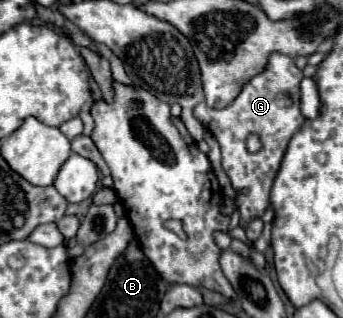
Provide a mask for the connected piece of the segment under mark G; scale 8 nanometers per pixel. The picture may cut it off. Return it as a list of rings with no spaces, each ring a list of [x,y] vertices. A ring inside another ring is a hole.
[[[276,53],[270,57],[266,71],[256,75],[230,107],[210,109],[206,103],[200,103],[194,111],[196,119],[200,119],[200,123],[216,137],[220,145],[222,169],[226,171],[232,187],[238,191],[236,207],[240,213],[240,227],[246,227],[268,209],[270,189],[288,141],[304,123],[304,115],[300,113],[300,81],[302,71],[294,65],[294,59]],[[250,133],[258,133],[262,141],[262,147],[256,153],[248,153],[246,149],[246,139]]]

